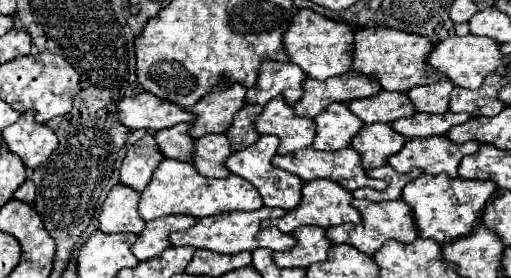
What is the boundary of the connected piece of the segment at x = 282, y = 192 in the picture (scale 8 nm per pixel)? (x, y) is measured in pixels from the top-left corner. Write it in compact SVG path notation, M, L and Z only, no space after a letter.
M262 136L254 146L248 146L240 152L234 152L228 160L226 160L226 166L232 174L238 174L242 178L246 178L248 182L252 182L260 196L264 198L264 204L266 206L278 206L278 208L286 208L286 210L292 210L300 204L302 200L302 180L298 176L292 176L290 172L284 172L280 168L276 168L272 164L272 158L276 156L276 148L280 144L280 138L276 136Z

